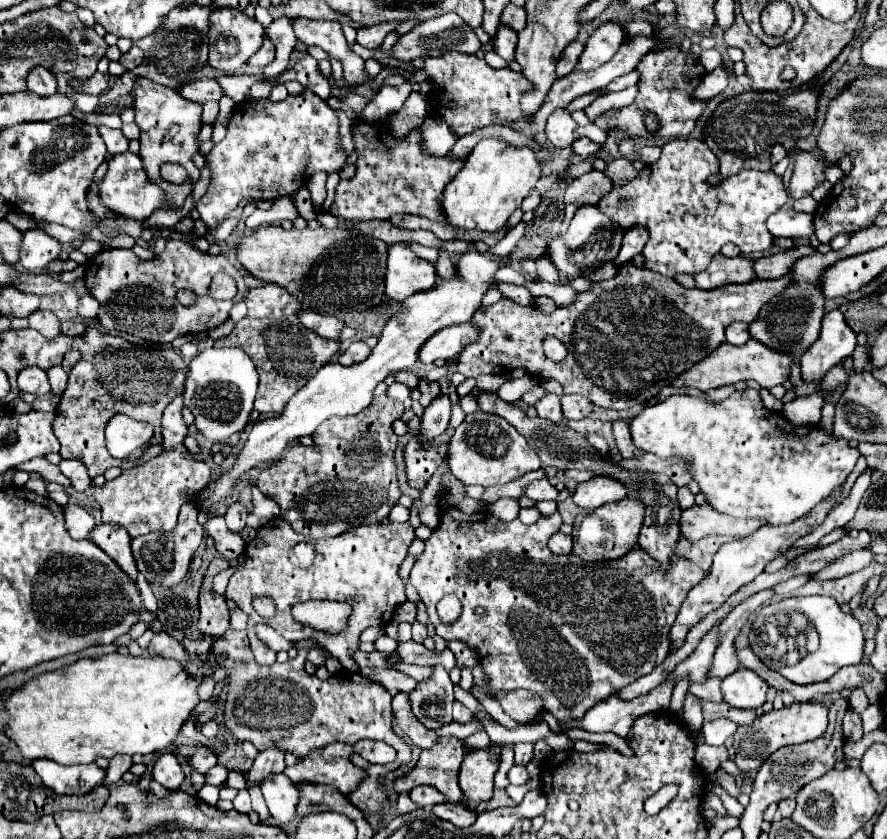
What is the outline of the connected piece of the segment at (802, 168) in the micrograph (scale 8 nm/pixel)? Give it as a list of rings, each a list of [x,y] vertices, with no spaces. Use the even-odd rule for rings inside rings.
[[[799,148],[789,150],[789,158],[793,160],[793,176],[789,180],[789,192],[793,198],[809,196],[819,184],[827,180],[825,170],[841,164],[839,160],[831,162],[831,160],[825,160],[823,156],[815,156]]]

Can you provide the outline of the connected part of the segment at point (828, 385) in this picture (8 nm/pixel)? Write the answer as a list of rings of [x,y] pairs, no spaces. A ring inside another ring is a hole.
[[[831,368],[831,370],[827,372],[823,384],[821,384],[821,390],[827,394],[827,392],[835,390],[839,384],[843,384],[845,378],[847,378],[847,376],[845,376],[845,370],[843,370],[843,368]]]

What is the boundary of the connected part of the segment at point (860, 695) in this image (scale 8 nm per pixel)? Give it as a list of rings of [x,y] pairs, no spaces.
[[[853,688],[853,690],[851,690],[851,698],[849,698],[849,702],[851,702],[851,708],[853,708],[855,712],[859,712],[859,714],[869,706],[867,696],[865,696],[865,692],[863,692],[861,688]]]

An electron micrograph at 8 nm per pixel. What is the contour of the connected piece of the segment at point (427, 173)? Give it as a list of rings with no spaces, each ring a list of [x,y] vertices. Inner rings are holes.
[[[357,122],[353,126],[353,144],[357,154],[355,176],[341,180],[335,190],[335,200],[329,212],[343,220],[389,220],[393,214],[415,214],[429,220],[443,222],[439,212],[439,196],[447,182],[465,164],[463,160],[453,160],[449,156],[437,158],[423,150],[423,132],[413,128],[405,138],[391,134],[389,130],[373,128],[371,124]],[[451,166],[451,168],[441,168]],[[437,172],[437,178],[435,178]]]

